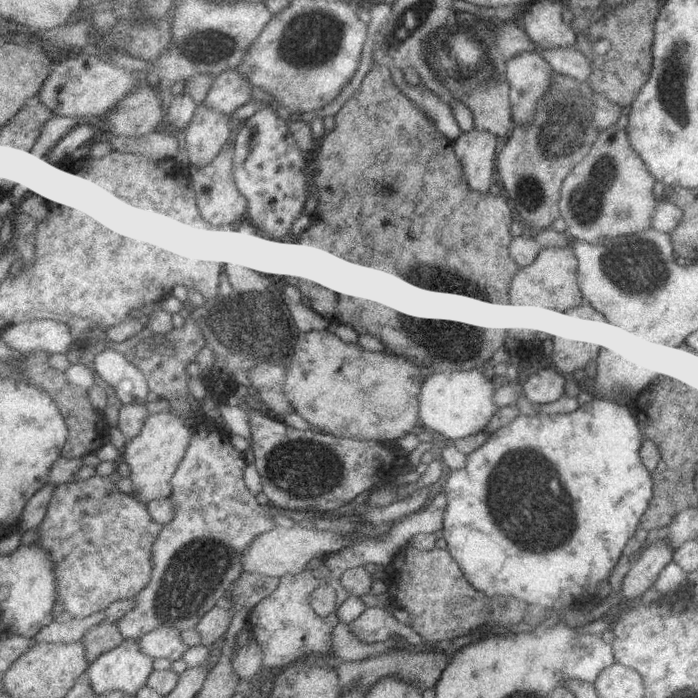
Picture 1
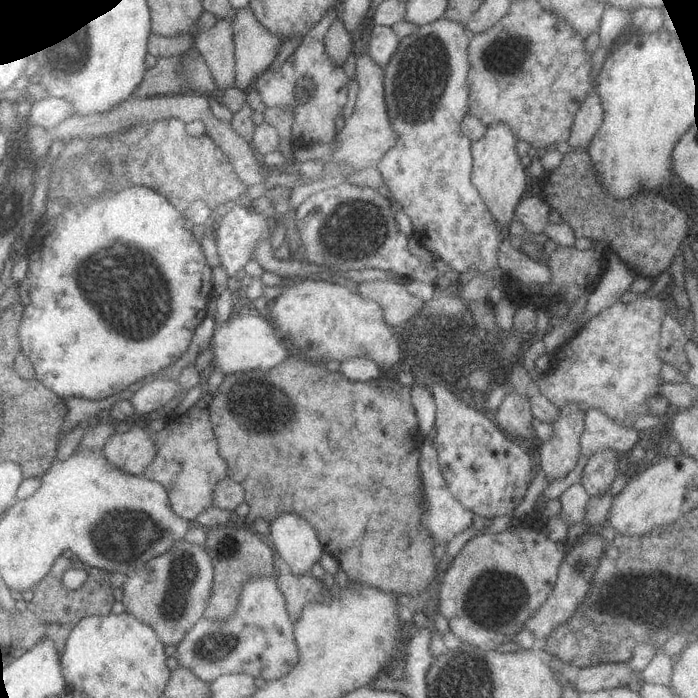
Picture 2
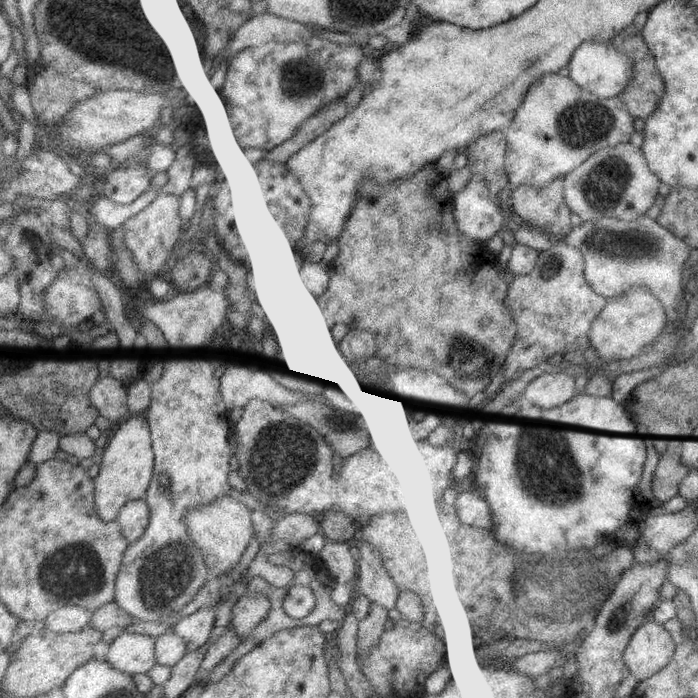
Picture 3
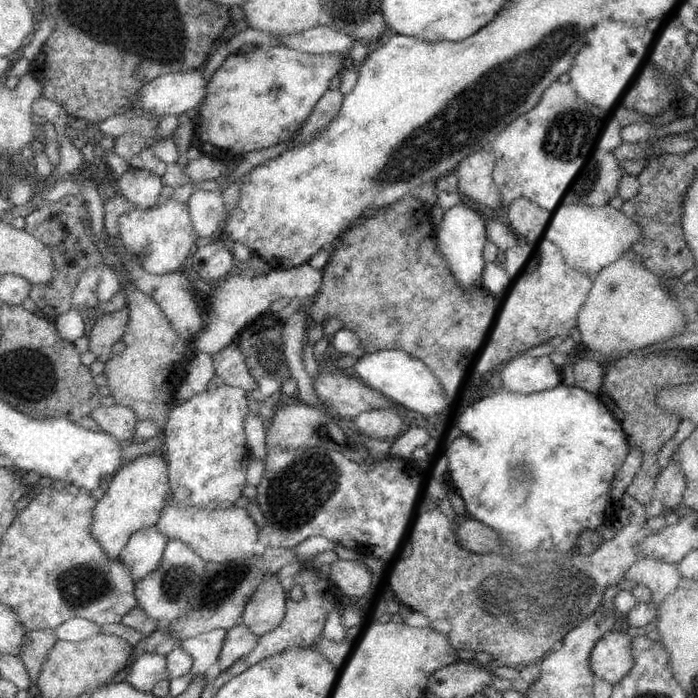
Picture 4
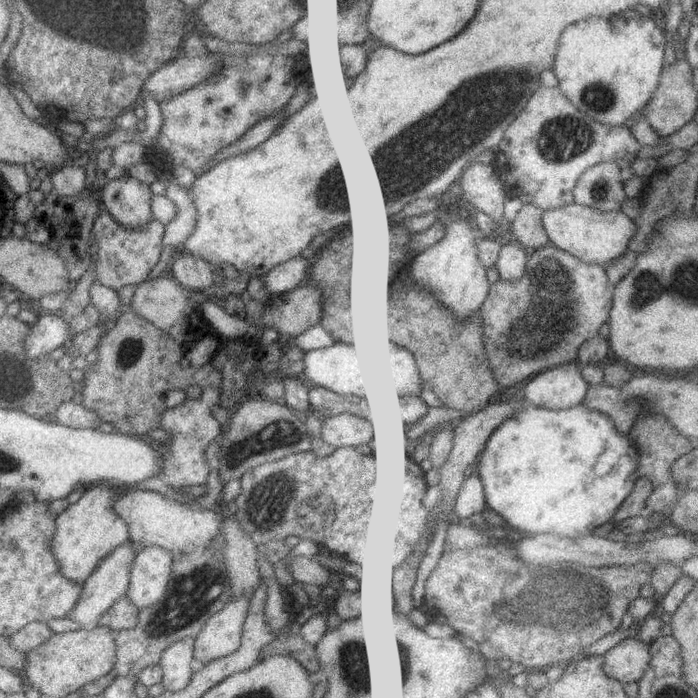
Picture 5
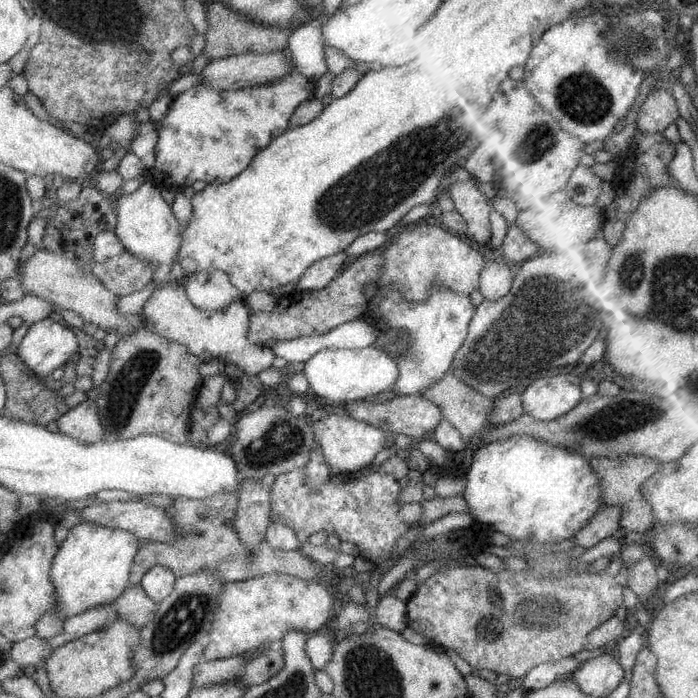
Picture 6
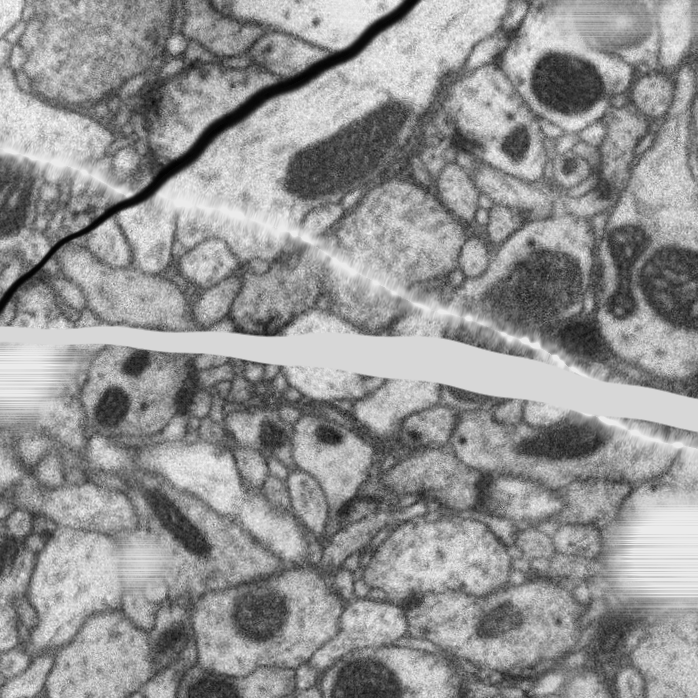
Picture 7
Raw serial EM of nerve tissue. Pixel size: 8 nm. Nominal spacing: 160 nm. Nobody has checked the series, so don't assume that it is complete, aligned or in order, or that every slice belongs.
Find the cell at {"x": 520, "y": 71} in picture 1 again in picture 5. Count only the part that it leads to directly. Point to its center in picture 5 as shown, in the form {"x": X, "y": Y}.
{"x": 544, "y": 152}

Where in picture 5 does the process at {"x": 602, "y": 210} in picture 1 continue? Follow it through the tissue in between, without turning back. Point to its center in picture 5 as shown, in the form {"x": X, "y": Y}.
{"x": 603, "y": 188}

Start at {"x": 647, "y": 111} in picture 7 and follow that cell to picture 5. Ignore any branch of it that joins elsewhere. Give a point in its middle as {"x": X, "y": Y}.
{"x": 675, "y": 102}

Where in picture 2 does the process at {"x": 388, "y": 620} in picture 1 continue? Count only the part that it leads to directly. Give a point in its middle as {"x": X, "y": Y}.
{"x": 256, "y": 48}

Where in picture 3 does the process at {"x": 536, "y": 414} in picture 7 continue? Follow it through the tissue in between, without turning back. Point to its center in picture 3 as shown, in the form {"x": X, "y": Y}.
{"x": 551, "y": 390}

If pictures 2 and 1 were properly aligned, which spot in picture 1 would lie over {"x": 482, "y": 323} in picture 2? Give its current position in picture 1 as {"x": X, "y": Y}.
{"x": 211, "y": 339}

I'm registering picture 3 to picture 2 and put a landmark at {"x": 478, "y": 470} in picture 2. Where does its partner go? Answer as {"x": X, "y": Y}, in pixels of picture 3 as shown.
{"x": 283, "y": 196}

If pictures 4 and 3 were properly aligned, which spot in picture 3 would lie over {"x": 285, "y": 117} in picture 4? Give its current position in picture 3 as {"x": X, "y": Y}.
{"x": 284, "y": 120}

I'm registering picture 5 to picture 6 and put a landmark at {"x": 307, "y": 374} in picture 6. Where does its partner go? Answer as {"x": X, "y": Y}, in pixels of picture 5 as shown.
{"x": 287, "y": 370}

